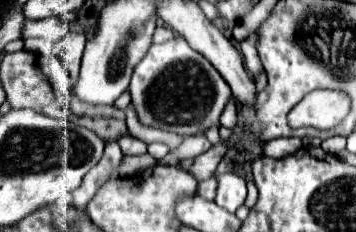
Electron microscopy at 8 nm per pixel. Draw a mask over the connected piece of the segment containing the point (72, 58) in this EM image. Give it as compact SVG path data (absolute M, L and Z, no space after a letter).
M69 32L67 38L61 40L61 44L57 46L55 54L65 60L65 68L71 76L71 86L75 84L77 80L77 74L79 74L79 60L83 56L83 46L85 46L85 34L83 32Z

